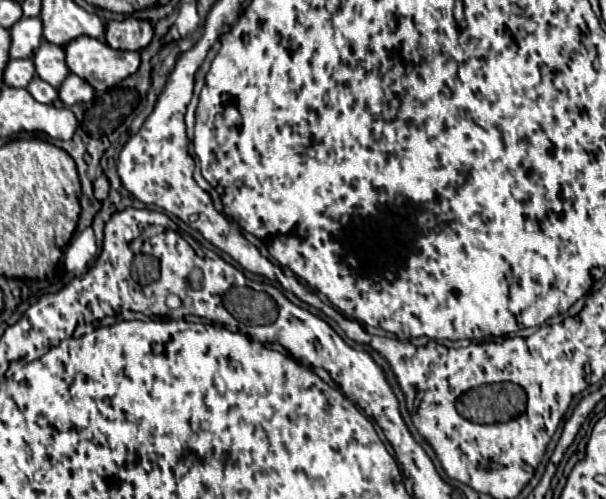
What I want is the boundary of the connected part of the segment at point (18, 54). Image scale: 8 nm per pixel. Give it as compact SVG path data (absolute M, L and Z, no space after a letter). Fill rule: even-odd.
M20 18L12 28L12 48L10 58L32 58L36 46L42 40L42 26L40 18Z

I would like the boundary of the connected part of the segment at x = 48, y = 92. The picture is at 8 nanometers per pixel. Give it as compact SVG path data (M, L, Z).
M38 76L32 78L32 82L28 84L26 90L28 90L38 102L42 102L42 104L52 104L52 102L56 102L56 98L58 98L58 90L56 90L54 86L50 86L48 82L44 82L42 78L38 78Z

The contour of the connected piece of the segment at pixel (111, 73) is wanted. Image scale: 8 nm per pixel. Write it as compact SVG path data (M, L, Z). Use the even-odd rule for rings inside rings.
M76 38L72 40L66 48L66 64L70 72L78 74L86 82L90 82L96 90L106 90L116 84L120 84L126 76L134 74L140 66L140 52L122 52L122 50L112 50L106 42L98 38Z

